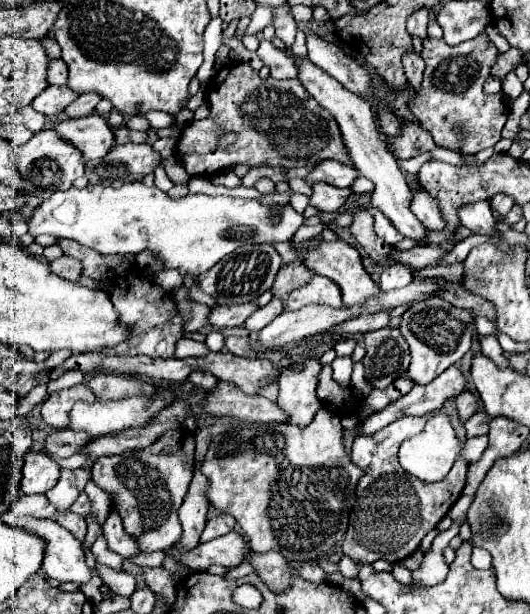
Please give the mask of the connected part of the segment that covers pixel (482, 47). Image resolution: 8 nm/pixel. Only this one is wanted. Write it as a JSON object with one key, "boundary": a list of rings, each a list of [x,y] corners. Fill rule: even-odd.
{"boundary":[[[478,35],[476,39],[454,47],[444,39],[424,39],[422,59],[426,61],[426,71],[422,91],[410,101],[410,109],[418,123],[430,131],[436,145],[458,153],[478,153],[494,147],[494,143],[500,139],[508,107],[502,95],[490,97],[482,91],[484,81],[490,77],[492,59],[496,59],[496,55],[498,51],[488,41],[488,35]]]}

